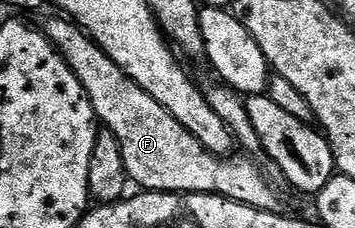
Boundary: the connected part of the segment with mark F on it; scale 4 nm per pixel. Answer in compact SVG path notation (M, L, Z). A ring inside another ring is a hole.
M55 16L41 26L47 39L81 80L95 110L95 117L117 136L121 156L125 156L125 172L140 191L163 190L167 194L220 194L234 202L258 210L278 211L279 194L263 175L258 161L250 157L219 158L210 154L149 92L142 90L126 72L67 16Z

